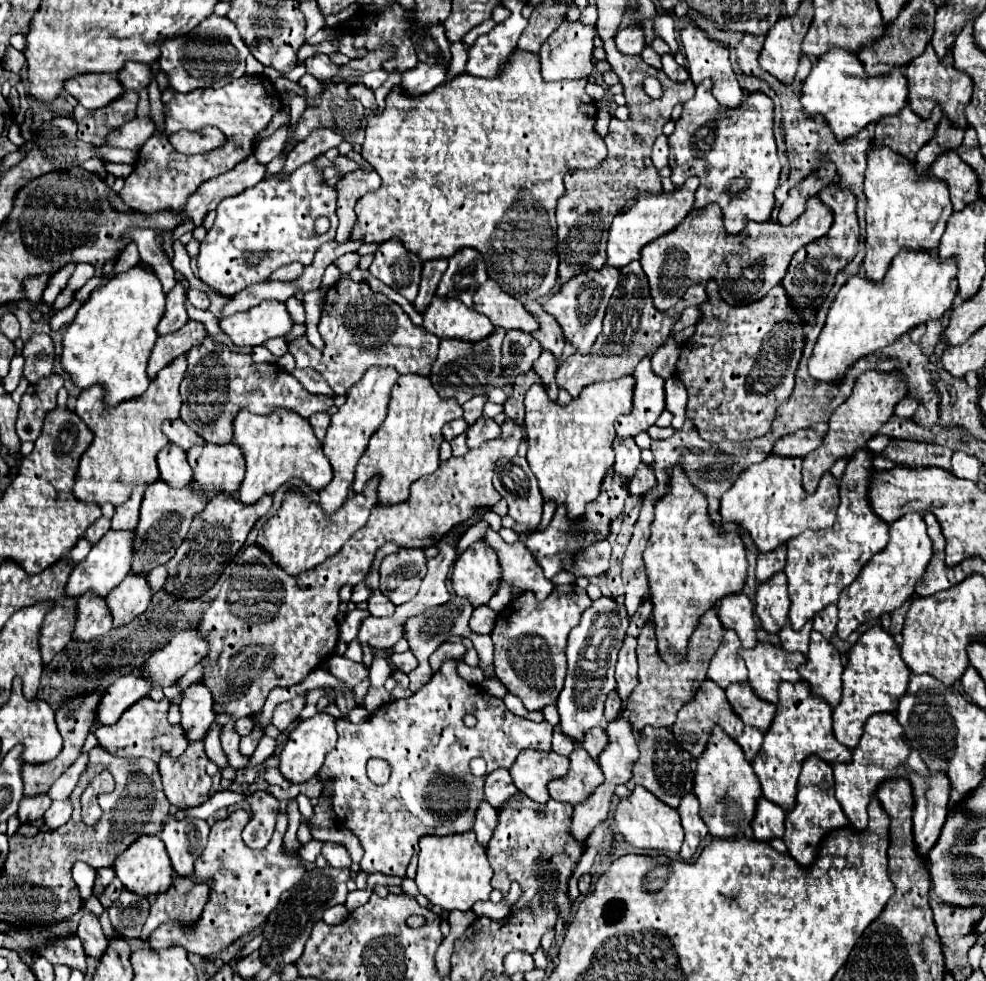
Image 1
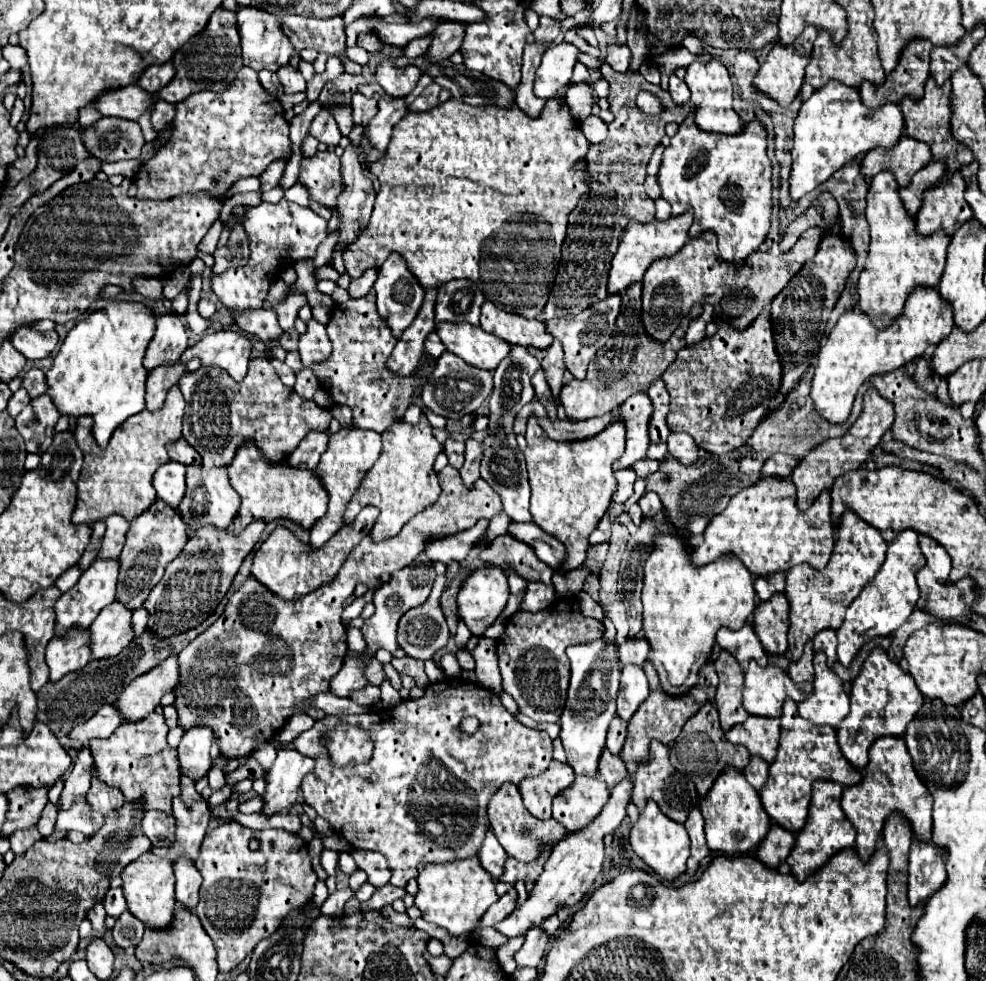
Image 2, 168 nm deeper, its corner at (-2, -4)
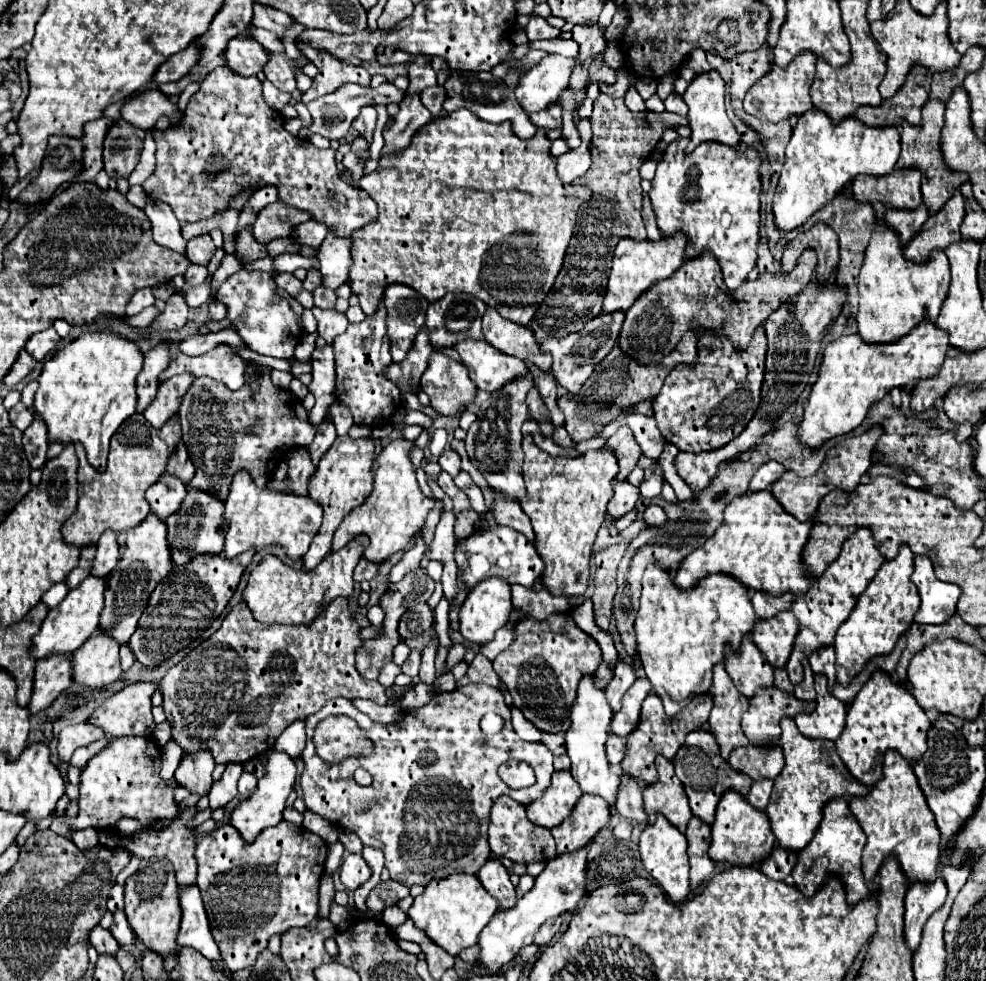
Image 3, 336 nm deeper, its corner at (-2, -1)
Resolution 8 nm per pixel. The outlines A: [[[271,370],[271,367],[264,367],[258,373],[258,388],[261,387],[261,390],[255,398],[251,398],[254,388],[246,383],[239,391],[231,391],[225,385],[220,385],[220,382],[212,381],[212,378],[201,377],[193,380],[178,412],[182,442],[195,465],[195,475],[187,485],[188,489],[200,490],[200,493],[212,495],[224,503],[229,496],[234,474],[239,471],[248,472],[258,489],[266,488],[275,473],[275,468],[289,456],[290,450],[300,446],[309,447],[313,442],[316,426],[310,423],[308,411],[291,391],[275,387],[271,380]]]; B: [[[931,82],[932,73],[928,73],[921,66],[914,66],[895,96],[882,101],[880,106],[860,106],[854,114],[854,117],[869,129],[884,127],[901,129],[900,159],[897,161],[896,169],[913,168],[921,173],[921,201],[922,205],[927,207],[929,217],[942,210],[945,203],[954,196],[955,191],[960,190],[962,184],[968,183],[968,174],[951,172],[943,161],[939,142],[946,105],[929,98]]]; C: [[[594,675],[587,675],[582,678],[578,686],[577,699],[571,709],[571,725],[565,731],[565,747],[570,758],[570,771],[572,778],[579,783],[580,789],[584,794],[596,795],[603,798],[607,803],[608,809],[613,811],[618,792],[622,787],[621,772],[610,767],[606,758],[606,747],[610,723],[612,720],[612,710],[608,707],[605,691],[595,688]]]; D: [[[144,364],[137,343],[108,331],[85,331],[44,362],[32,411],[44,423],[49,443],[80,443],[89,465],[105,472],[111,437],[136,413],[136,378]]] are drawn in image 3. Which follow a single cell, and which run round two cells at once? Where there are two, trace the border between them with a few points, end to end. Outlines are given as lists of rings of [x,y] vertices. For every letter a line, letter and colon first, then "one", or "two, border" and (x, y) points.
A: one
B: two, border (930, 99), (921, 108), (919, 124), (914, 126), (905, 122), (901, 128)
C: one
D: one

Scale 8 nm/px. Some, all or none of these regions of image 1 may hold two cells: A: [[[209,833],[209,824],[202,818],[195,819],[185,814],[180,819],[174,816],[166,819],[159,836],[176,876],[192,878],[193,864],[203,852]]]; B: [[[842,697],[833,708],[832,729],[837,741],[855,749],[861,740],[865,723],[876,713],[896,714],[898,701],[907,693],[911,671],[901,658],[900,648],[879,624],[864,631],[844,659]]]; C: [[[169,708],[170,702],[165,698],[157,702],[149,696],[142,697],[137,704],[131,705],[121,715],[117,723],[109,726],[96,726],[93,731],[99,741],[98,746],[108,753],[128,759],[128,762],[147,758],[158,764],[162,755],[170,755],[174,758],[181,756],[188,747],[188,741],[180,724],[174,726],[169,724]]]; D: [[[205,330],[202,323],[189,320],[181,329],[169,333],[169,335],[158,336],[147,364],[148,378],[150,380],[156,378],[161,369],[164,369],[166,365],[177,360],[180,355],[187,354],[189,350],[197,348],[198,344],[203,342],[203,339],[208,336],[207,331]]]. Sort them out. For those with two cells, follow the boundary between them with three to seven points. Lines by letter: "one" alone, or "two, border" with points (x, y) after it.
A: one
B: one
C: one
D: one

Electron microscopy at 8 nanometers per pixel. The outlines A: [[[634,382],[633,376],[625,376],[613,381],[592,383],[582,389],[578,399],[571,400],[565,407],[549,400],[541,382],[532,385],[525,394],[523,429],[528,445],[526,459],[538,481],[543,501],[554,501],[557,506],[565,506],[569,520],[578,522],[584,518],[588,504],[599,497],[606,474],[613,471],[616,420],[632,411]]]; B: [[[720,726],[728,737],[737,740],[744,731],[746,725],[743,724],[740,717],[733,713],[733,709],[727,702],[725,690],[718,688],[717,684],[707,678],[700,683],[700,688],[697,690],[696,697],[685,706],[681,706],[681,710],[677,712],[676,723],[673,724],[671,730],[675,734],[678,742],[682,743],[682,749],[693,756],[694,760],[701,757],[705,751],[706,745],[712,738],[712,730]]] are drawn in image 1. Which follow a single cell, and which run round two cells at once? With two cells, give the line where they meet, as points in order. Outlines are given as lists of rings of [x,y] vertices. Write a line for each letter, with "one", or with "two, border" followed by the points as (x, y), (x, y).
A: one
B: one

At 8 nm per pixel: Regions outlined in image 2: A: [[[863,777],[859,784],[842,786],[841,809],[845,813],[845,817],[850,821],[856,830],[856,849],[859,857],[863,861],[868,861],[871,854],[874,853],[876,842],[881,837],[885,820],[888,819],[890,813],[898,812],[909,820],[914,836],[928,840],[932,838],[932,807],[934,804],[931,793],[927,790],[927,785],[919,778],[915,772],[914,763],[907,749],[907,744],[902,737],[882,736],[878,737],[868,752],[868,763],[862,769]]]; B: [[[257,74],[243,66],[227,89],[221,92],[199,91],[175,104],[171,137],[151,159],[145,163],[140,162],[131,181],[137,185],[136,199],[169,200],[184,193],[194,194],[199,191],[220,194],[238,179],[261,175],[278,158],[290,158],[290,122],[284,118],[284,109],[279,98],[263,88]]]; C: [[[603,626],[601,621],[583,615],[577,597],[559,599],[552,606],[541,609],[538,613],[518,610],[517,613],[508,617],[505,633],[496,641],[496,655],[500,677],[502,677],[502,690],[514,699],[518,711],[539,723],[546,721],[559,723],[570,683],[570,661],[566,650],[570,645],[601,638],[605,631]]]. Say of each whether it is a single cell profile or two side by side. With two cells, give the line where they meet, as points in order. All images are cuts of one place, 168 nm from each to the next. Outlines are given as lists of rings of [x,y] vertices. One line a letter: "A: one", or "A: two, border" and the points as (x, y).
A: one
B: one
C: one

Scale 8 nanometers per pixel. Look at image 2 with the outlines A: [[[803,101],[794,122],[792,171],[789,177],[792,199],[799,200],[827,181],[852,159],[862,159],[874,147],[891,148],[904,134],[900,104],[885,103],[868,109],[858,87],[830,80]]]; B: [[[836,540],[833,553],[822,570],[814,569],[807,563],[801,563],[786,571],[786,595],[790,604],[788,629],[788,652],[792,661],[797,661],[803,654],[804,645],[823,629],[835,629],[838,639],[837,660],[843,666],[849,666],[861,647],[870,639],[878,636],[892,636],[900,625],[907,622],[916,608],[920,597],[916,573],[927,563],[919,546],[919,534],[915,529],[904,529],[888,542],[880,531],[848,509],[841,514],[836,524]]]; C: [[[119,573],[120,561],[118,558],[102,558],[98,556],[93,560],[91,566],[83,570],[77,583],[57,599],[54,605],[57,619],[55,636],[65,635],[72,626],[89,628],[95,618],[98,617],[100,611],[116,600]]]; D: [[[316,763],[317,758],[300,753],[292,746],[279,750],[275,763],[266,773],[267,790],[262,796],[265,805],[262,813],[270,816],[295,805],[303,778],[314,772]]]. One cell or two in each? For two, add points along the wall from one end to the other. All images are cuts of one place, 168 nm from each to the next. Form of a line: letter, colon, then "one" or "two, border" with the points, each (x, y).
A: one
B: two, border (888, 542), (884, 560), (869, 582), (848, 604), (843, 619), (836, 630)
C: one
D: one

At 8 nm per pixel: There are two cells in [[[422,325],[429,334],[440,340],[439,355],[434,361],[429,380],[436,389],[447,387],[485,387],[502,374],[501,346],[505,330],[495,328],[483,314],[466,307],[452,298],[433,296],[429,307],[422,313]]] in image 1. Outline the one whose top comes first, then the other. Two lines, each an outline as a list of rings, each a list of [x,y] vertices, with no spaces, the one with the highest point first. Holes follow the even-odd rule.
[[[433,296],[422,313],[422,325],[439,340],[455,339],[478,343],[492,335],[495,327],[483,314],[452,298]]]
[[[495,328],[492,335],[478,343],[466,343],[455,339],[443,339],[439,344],[439,355],[434,361],[429,380],[436,389],[447,387],[485,387],[492,383],[502,374],[501,346],[505,338],[505,330]]]

